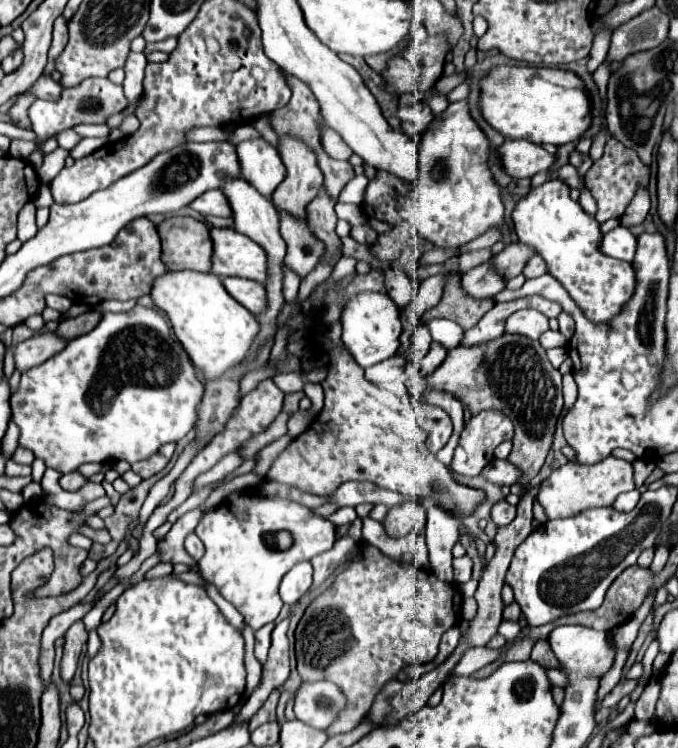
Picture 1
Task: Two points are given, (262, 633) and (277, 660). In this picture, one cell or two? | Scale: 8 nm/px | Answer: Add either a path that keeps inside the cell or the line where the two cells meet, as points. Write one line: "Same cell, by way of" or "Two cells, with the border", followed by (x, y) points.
Two cells, with the border (263, 665), (267, 661), (269, 646), (271, 645), (271, 634), (273, 628), (275, 628), (276, 626), (276, 623)

